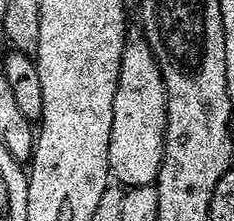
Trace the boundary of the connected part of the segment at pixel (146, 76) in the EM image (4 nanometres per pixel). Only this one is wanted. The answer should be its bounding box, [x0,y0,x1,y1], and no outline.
[108,31,166,186]

